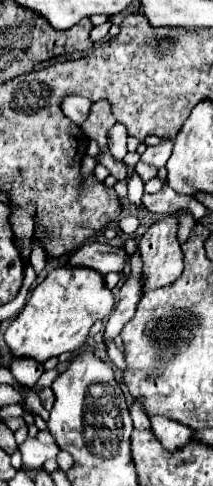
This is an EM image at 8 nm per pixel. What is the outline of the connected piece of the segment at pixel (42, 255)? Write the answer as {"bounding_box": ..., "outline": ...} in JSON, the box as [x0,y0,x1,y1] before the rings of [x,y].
{"bounding_box":[30,240,46,274],"outline":[[[34,240],[34,242],[32,242],[30,264],[32,264],[32,268],[36,270],[36,274],[40,274],[40,272],[44,270],[44,266],[46,266],[46,252],[44,252],[44,248],[40,246],[40,242],[38,242],[38,240]]]}

